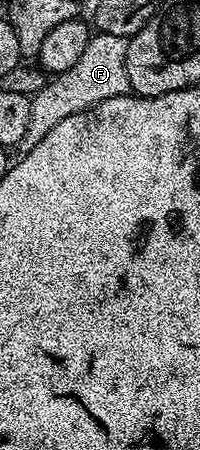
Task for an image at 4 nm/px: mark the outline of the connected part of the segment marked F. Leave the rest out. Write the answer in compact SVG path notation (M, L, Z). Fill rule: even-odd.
M112 33L91 34L80 61L76 61L72 69L53 76L50 83L44 85L44 89L40 89L40 93L31 98L28 133L24 133L24 137L18 142L17 150L25 153L36 149L36 145L40 145L40 141L44 141L48 132L56 129L56 125L60 125L64 117L72 117L76 113L100 105L100 101L131 94L126 68L127 57L128 40L124 37L112 37Z

